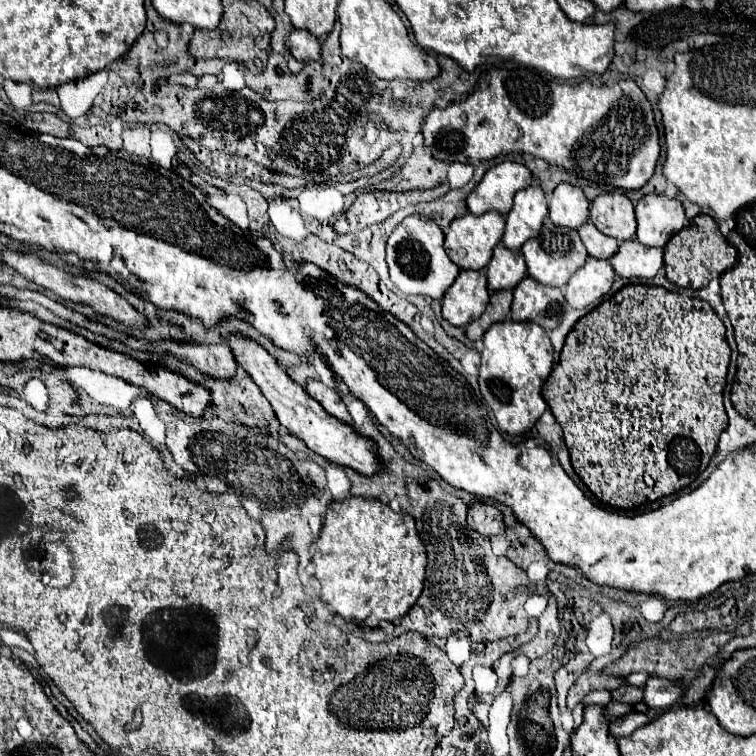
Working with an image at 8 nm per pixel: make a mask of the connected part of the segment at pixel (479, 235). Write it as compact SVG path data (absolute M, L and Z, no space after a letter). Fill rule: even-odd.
M485 212L481 216L465 214L451 222L449 232L445 234L445 250L459 268L483 270L493 256L493 248L503 238L503 232L505 232L505 218L499 212Z

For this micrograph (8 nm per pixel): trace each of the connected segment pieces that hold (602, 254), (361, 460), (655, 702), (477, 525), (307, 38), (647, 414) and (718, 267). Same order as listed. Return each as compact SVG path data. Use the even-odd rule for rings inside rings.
M591 222L583 224L577 232L579 232L589 256L593 256L593 258L609 260L619 250L619 242L615 238L609 238L603 232L599 232Z
M231 336L229 346L235 354L237 364L247 370L251 380L261 388L263 396L271 402L281 426L285 426L291 434L301 438L307 444L309 450L313 450L315 454L321 454L329 462L349 466L349 468L357 470L365 476L373 476L373 474L379 472L379 464L377 464L377 456L375 456L375 444L371 440L363 438L363 436L357 436L351 426L347 426L341 420L327 414L325 408L317 400L313 400L299 384L295 384L287 376L285 368L279 366L277 360L271 354L267 354L259 344L255 344L251 340L243 340L239 336Z
M649 678L643 690L643 704L653 712L669 710L681 698L681 688L675 682Z
M475 502L473 506L469 506L469 516L467 516L467 524L483 534L483 536L499 536L505 532L505 524L503 524L503 516L497 508L493 508L491 504L479 504Z
M291 32L289 36L289 52L299 62L311 62L319 60L319 40L311 36L309 32Z
M629 284L629 286L621 288L609 300L601 302L593 312L583 316L573 326L573 330L565 338L561 360L553 368L551 376L547 378L547 384L543 388L543 398L563 428L563 436L565 436L565 444L571 454L573 470L577 472L577 476L583 480L583 484L591 490L591 494L597 500L601 500L603 504L615 506L615 508L637 508L637 506L655 502L663 496L669 496L673 492L687 488L705 472L711 456L717 450L719 436L727 428L727 414L723 408L723 390L727 384L727 370L729 370L729 358L731 358L731 352L727 352L727 350L729 348L727 348L727 340L725 340L725 326L719 320L719 316L715 316L715 310L711 310L705 300L681 296L681 294L669 292L659 286ZM645 474L649 474L655 480L653 488L649 488L645 484Z
M705 214L695 216L687 222L687 228L677 232L665 246L665 270L667 278L683 288L705 288L713 278L733 268L737 262L737 250L721 234L719 224Z

